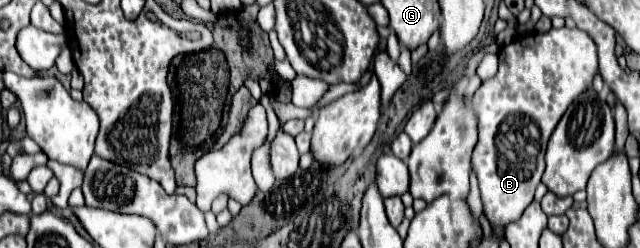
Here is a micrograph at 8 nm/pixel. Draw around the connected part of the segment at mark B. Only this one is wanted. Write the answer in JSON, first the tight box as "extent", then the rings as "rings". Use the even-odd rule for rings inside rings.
{"extent":[472,28,598,224],"rings":[[[552,28],[546,34],[524,34],[518,36],[514,42],[500,48],[500,68],[498,74],[486,80],[476,94],[472,96],[472,110],[478,118],[478,144],[472,154],[472,168],[478,174],[480,194],[484,212],[490,224],[510,224],[520,218],[520,214],[530,206],[534,200],[534,190],[540,184],[544,172],[544,152],[550,134],[554,132],[558,120],[572,104],[576,96],[580,96],[586,88],[592,86],[592,78],[598,72],[598,54],[594,40],[574,28]]]}

